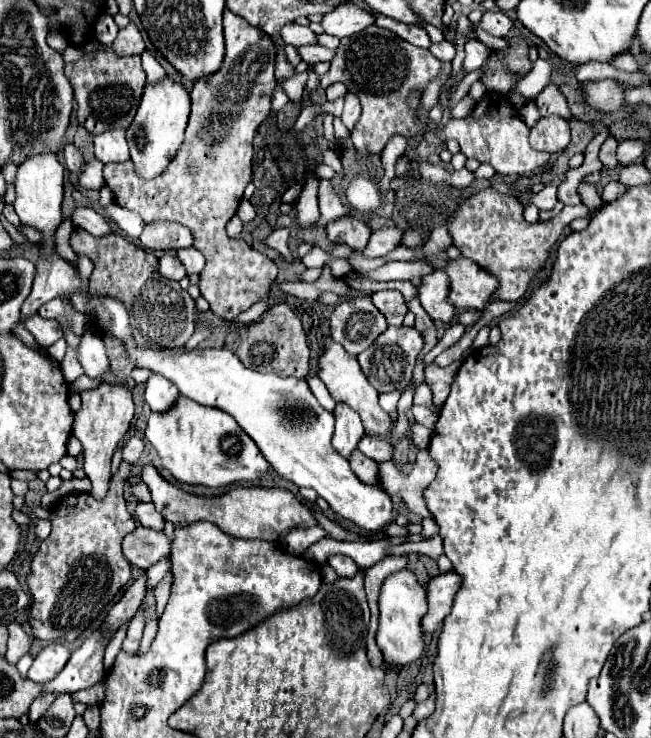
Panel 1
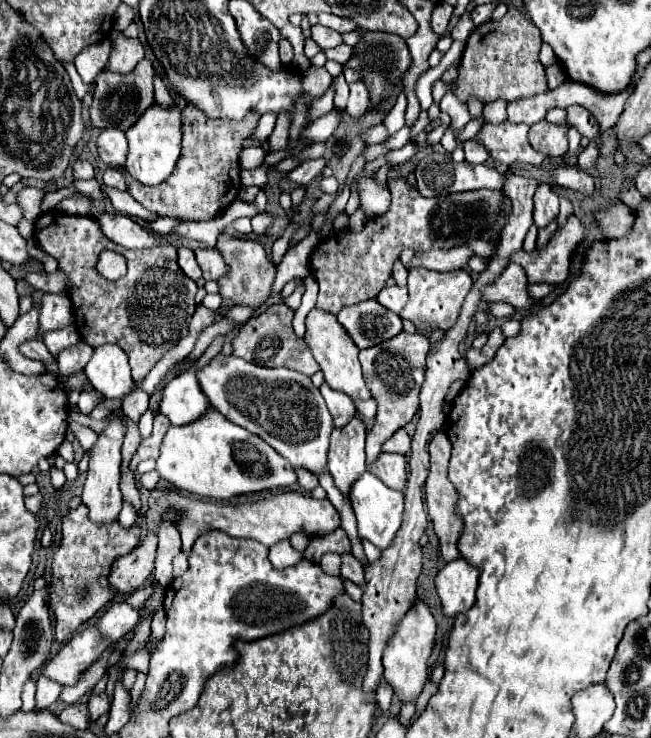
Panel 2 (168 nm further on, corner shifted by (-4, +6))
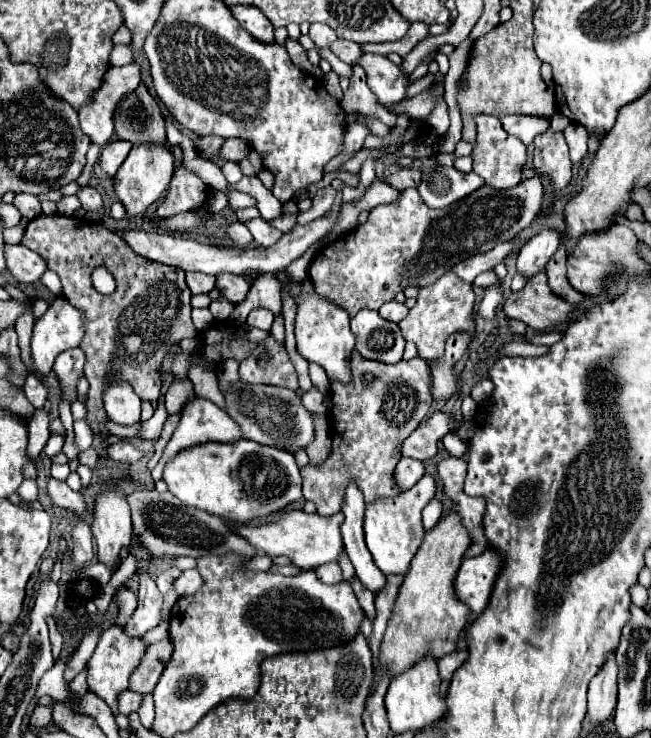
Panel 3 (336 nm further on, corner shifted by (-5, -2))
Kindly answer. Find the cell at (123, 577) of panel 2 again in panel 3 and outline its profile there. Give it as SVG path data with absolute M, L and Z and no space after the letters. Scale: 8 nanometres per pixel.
M119 588L117 590L117 606L119 606L119 614L117 614L113 624L123 628L137 608L137 596L129 588Z

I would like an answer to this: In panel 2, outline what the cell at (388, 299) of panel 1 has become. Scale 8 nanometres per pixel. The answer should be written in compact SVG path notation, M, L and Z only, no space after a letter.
M390 286L390 288L382 288L376 300L378 300L384 308L392 310L394 314L400 314L400 312L402 312L402 308L406 306L406 298L408 298L406 288Z

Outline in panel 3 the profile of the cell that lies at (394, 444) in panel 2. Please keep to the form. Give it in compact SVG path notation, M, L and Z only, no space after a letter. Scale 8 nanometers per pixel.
M435 412L427 422L423 422L405 442L403 442L403 456L415 458L415 460L429 460L437 454L439 438L443 438L447 432L453 432L455 424L451 420L451 414Z

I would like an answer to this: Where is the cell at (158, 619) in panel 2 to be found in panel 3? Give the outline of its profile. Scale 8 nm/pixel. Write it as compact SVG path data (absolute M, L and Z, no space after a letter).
M161 640L157 644L151 644L143 662L139 664L139 668L133 672L131 676L131 690L139 692L139 694L149 694L153 692L153 688L157 686L165 666L169 664L173 654L173 644L171 640Z

